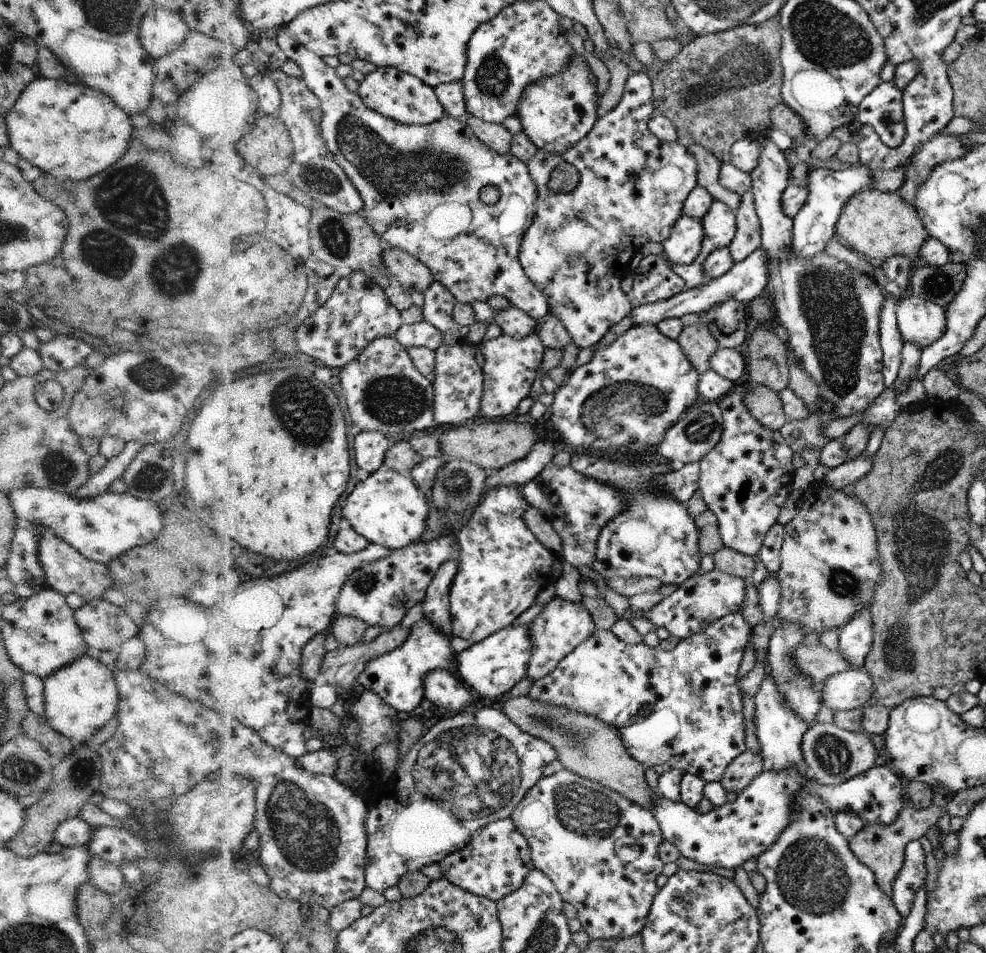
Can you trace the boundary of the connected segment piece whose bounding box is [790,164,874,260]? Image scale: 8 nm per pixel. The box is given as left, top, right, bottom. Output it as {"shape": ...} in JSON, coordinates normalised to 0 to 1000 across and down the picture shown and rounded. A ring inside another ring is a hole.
{"shape":[[[868,172],[854,179],[838,177],[838,175],[820,175],[818,182],[820,206],[811,222],[804,229],[804,255],[801,264],[805,271],[820,273],[830,264],[836,263],[838,256],[846,250],[846,241],[858,212],[861,212],[868,201],[884,196],[884,183],[886,183],[885,178],[874,172]]]}

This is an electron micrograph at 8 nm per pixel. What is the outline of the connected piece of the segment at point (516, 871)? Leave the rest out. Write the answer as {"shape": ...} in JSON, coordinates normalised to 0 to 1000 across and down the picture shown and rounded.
{"shape":[[[517,857],[493,865],[493,868],[481,876],[473,890],[452,898],[446,908],[450,920],[456,925],[501,946],[524,935],[532,927],[533,919],[543,912],[537,882],[525,873],[524,866]]]}

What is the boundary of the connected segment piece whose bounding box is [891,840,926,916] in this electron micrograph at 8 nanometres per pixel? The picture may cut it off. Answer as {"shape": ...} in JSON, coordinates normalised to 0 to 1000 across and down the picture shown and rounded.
{"shape":[[[926,881],[919,890],[919,905],[915,907],[913,918],[906,928],[907,940],[904,943],[915,961],[921,961],[924,956],[925,942],[933,930],[937,930],[939,911],[937,911],[937,894],[931,881]]]}

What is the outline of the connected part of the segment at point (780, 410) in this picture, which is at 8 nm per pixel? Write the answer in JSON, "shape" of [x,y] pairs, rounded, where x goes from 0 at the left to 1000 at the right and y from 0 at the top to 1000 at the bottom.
{"shape":[[[766,403],[757,411],[757,428],[768,438],[768,441],[784,452],[790,452],[798,437],[796,435],[795,425],[792,416],[773,403]]]}

